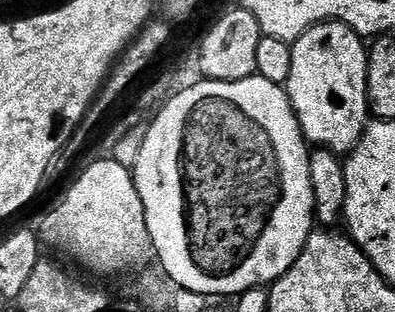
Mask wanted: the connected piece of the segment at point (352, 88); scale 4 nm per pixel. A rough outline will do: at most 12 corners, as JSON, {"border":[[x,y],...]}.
{"border":[[344,22],[292,45],[285,87],[312,147],[346,156],[369,125],[367,51]]}

